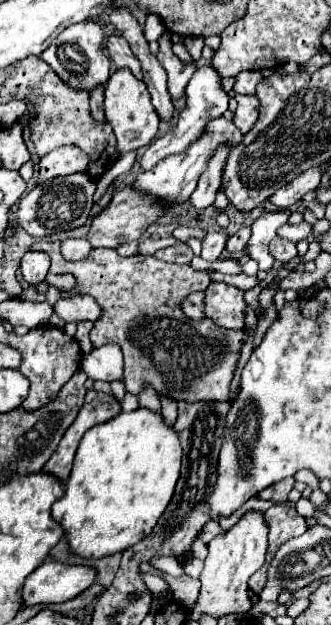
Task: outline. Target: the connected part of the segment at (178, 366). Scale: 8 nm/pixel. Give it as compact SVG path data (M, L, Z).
M34 243L30 249L44 251L50 255L52 265L50 273L72 273L78 281L76 289L66 295L88 293L102 307L102 329L92 329L90 339L94 347L106 343L118 343L124 351L124 385L130 393L138 393L142 383L154 385L154 389L162 395L168 393L176 401L226 401L230 395L230 383L234 379L236 363L240 359L240 351L244 345L244 329L226 329L218 327L214 319L192 321L182 311L182 301L188 294L204 291L210 284L207 270L194 270L190 265L166 263L156 257L132 255L120 257L114 249L94 249L94 253L82 261L66 261L60 253L60 243Z

